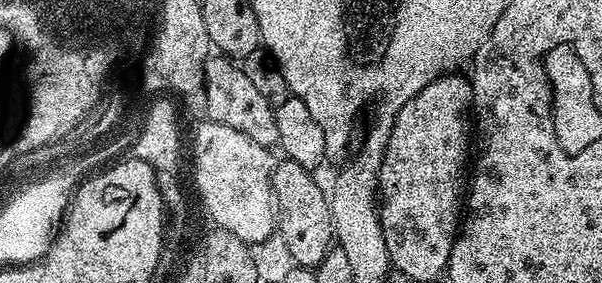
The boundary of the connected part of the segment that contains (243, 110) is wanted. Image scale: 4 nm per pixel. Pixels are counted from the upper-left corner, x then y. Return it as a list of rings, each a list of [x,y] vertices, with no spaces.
[[[221,54],[211,55],[206,61],[205,96],[205,115],[209,119],[224,126],[232,126],[232,130],[240,130],[240,134],[248,134],[252,142],[260,142],[260,146],[265,148],[273,149],[277,145],[275,105],[270,104],[268,98],[263,98],[256,86],[252,86],[248,74],[244,74],[241,63]]]

